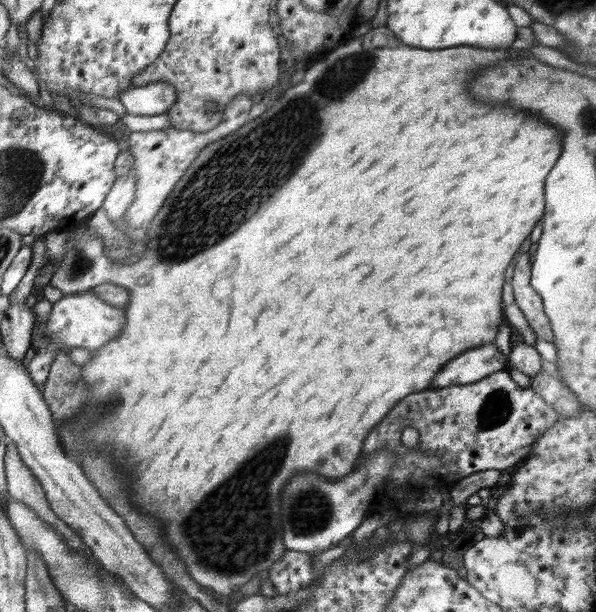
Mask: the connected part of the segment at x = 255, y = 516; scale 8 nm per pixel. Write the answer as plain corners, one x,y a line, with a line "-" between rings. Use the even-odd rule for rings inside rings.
387,26
363,28
356,38
344,42
310,64
304,80
288,88
284,96
262,116
242,126
242,130
236,130
236,134
226,136
226,140
218,140
202,148
145,229
148,235
152,234
152,238
144,244
146,250
137,256
137,262
113,262
101,244
102,238
86,233
86,225
78,225
74,231
76,237
70,241
70,247
64,252
60,265
55,267
50,282
52,287
71,294
102,284
122,286
129,291
129,304
124,308
124,330
99,351
92,351
92,358
82,366
82,377
90,389
86,408
72,422
55,424
62,447
68,457
78,460
84,448
110,444
116,450
116,460
120,460
124,468
136,476
132,502
136,502
148,515
160,516
164,520
166,534
184,560
188,573
200,585
218,594
233,594
236,586
246,584
262,570
270,572
272,563
285,552
278,496
290,474
310,470
326,479
346,476
356,466
362,443
366,441
370,429
380,423
398,401
429,388
432,377
450,359
475,347
494,343
498,326
507,322
500,300
506,266
510,266
516,250
530,236
532,228
544,214
544,180
562,152
562,132
558,128
526,110
516,110
510,106
490,108
488,104
476,102
468,90
468,84
474,80
480,68
522,58
522,52
516,48
525,48
524,43
494,50
472,46
420,50
396,39
394,48
376,48
372,44
376,34
388,34
390,38
395,38
-
216,286
220,288
220,300
214,296

